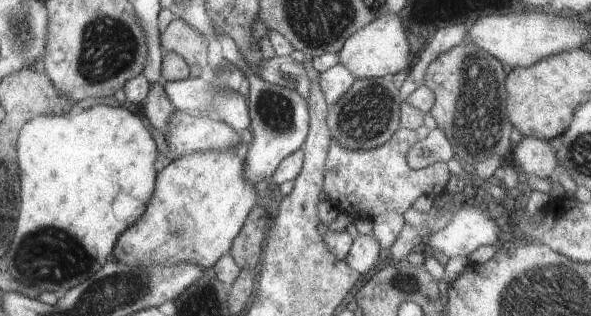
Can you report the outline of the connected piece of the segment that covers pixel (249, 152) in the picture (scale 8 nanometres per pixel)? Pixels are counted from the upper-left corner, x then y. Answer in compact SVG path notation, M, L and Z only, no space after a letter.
M248 71L246 78L250 81L247 108L251 118L251 128L247 137L252 139L252 145L246 147L245 175L252 185L263 186L260 181L272 178L282 159L304 147L305 139L309 136L312 116L307 100L295 90L267 83L254 75L254 71Z

